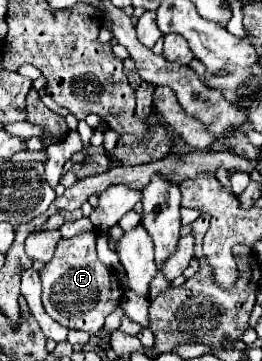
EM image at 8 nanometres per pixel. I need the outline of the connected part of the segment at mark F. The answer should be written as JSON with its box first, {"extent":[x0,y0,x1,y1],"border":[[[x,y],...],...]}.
{"extent":[40,231,122,335],"border":[[[96,231],[78,233],[70,239],[60,239],[52,263],[40,271],[42,279],[42,305],[46,313],[68,329],[80,329],[94,335],[104,327],[106,315],[120,303],[122,289],[118,277],[100,263],[96,255]]]}

